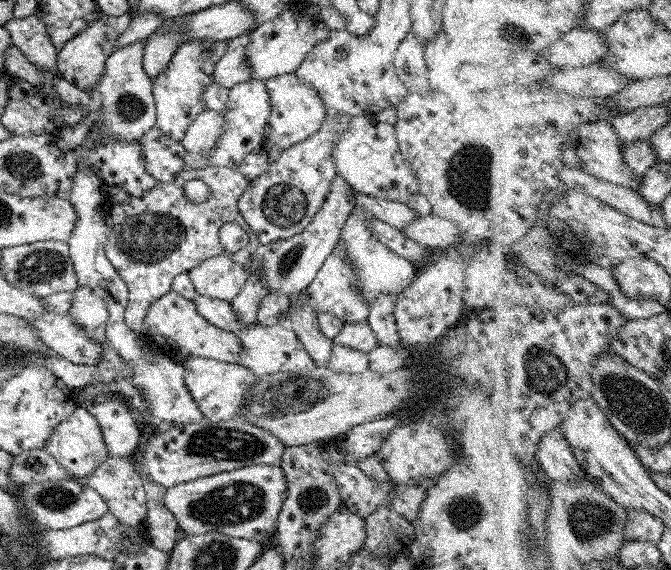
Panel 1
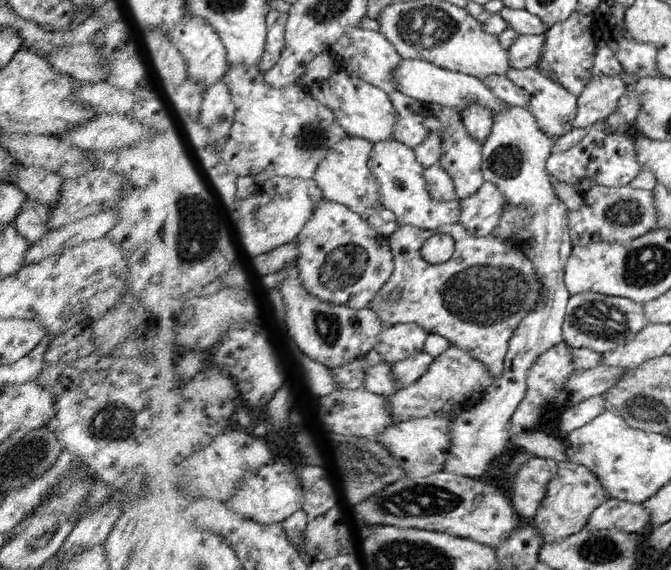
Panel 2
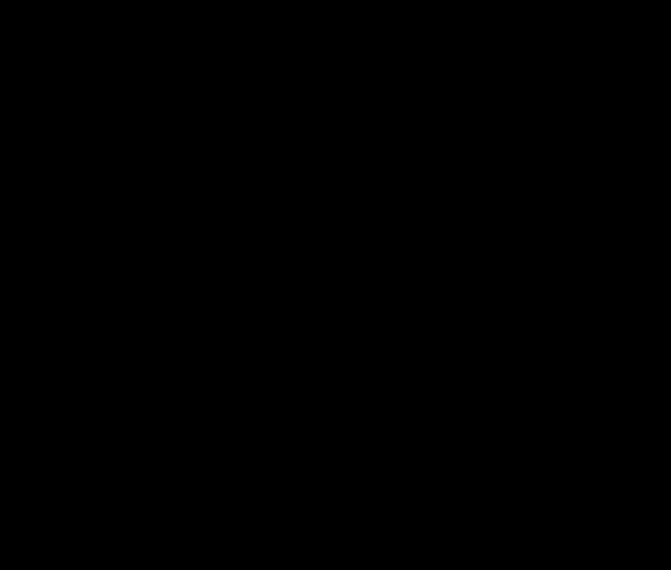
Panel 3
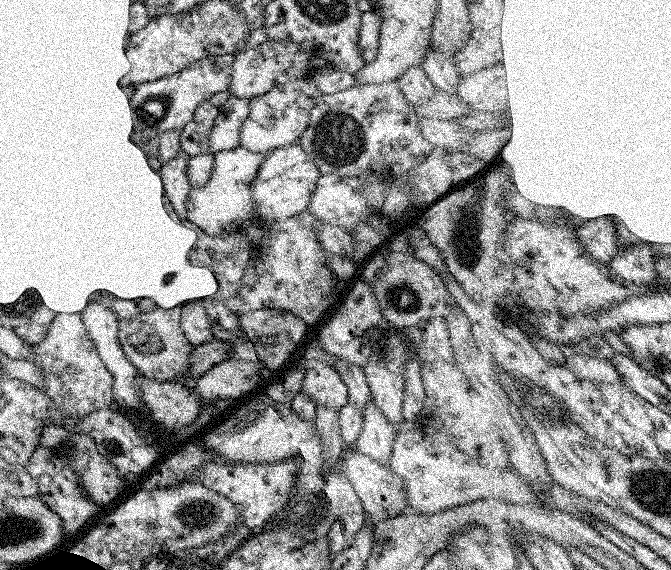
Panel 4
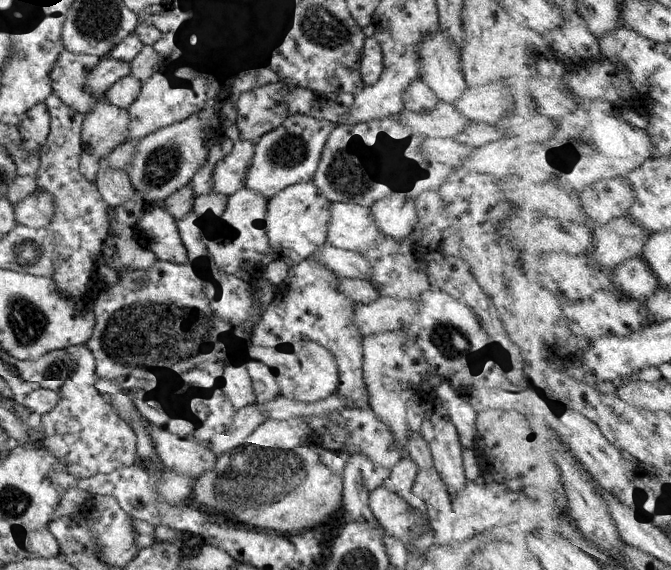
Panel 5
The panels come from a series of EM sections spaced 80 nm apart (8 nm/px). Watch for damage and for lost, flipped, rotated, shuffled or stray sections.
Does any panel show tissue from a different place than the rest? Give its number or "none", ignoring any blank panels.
none

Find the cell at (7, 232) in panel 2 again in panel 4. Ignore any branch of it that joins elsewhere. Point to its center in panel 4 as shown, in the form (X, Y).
(638, 265)

